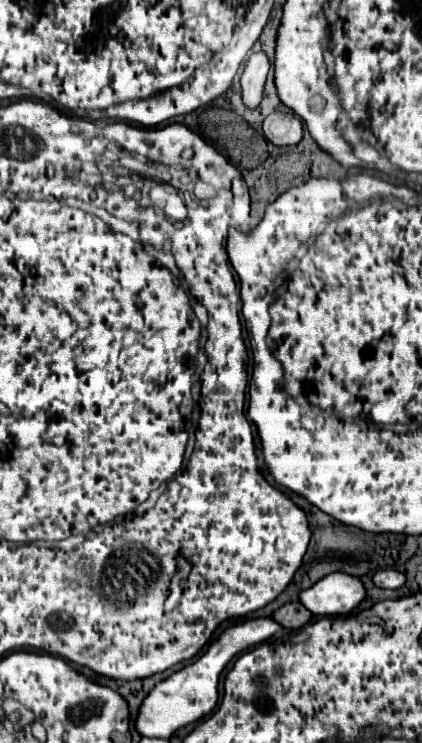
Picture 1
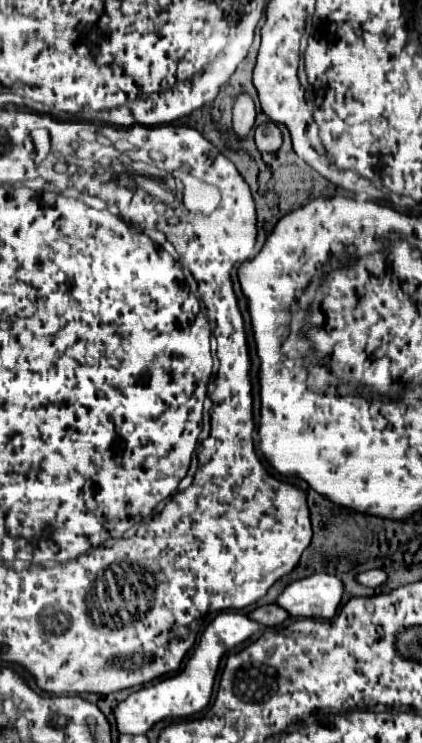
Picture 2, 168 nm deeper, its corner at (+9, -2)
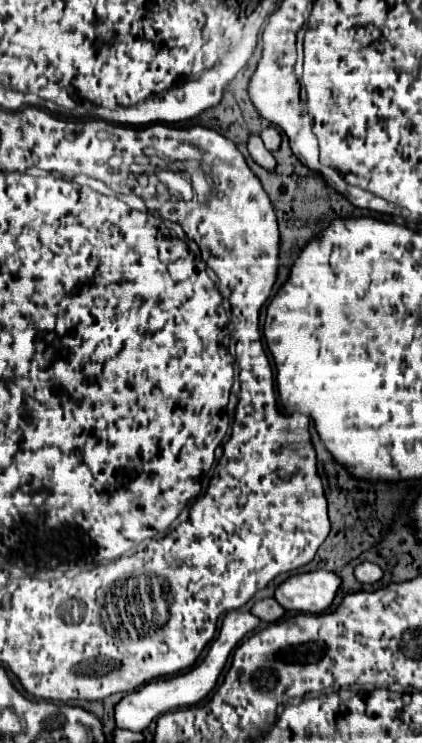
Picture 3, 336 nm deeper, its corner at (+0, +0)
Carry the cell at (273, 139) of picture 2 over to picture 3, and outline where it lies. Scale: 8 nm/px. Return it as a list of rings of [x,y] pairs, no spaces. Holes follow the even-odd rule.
[[[269,126],[269,128],[265,128],[261,134],[261,140],[263,140],[263,144],[265,144],[265,148],[267,150],[277,150],[279,148],[279,144],[281,144],[281,136],[279,136],[279,132],[277,132],[277,128],[273,128],[273,126]]]

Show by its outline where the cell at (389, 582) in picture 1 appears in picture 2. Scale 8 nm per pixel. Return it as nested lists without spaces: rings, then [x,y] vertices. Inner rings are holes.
[[[368,570],[368,572],[360,572],[358,574],[358,582],[362,584],[362,586],[368,586],[368,588],[378,588],[378,586],[382,586],[384,582],[386,582],[386,572],[384,570]]]

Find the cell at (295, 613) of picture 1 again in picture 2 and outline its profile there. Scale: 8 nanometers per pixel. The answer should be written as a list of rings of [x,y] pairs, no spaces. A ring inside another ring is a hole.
[[[268,604],[268,606],[260,606],[254,612],[250,612],[250,618],[260,622],[262,626],[274,628],[274,626],[280,626],[288,620],[288,612],[284,608],[280,608],[278,604]]]

